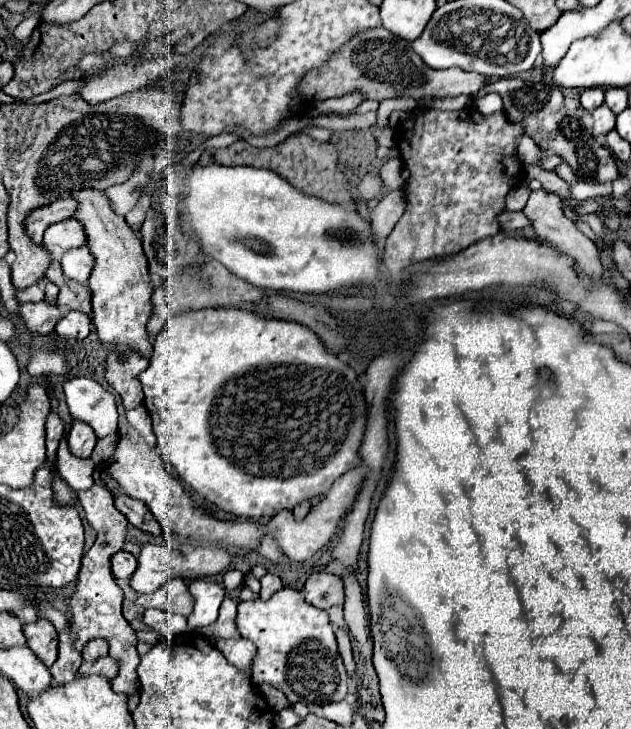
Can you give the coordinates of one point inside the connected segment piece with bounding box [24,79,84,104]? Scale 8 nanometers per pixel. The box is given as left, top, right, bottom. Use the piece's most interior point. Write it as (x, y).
(69, 87)

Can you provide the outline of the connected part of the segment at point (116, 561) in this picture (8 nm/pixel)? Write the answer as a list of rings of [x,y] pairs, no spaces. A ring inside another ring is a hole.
[[[116,552],[110,560],[112,564],[112,576],[114,578],[130,578],[136,570],[136,558],[130,554],[130,552]]]

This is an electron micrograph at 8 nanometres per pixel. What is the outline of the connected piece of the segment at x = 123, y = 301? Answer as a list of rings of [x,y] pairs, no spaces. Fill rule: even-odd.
[[[74,190],[70,194],[78,200],[74,220],[84,226],[86,248],[94,256],[94,272],[88,280],[92,290],[92,314],[98,338],[108,346],[126,346],[142,356],[150,358],[150,340],[146,334],[146,324],[152,314],[152,294],[148,262],[140,240],[134,236],[132,228],[122,216],[116,216],[110,200],[98,190]]]

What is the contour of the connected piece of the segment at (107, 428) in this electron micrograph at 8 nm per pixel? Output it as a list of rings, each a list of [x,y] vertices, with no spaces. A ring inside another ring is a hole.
[[[90,378],[64,380],[64,392],[70,414],[92,426],[96,438],[106,438],[118,428],[118,412],[114,396]]]

